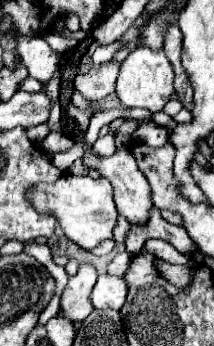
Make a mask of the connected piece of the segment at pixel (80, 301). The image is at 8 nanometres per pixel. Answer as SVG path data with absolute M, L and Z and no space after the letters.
M90 262L80 264L78 272L70 276L64 292L62 292L62 310L60 314L70 318L72 322L82 322L94 308L90 302L92 288L96 284L98 272Z

